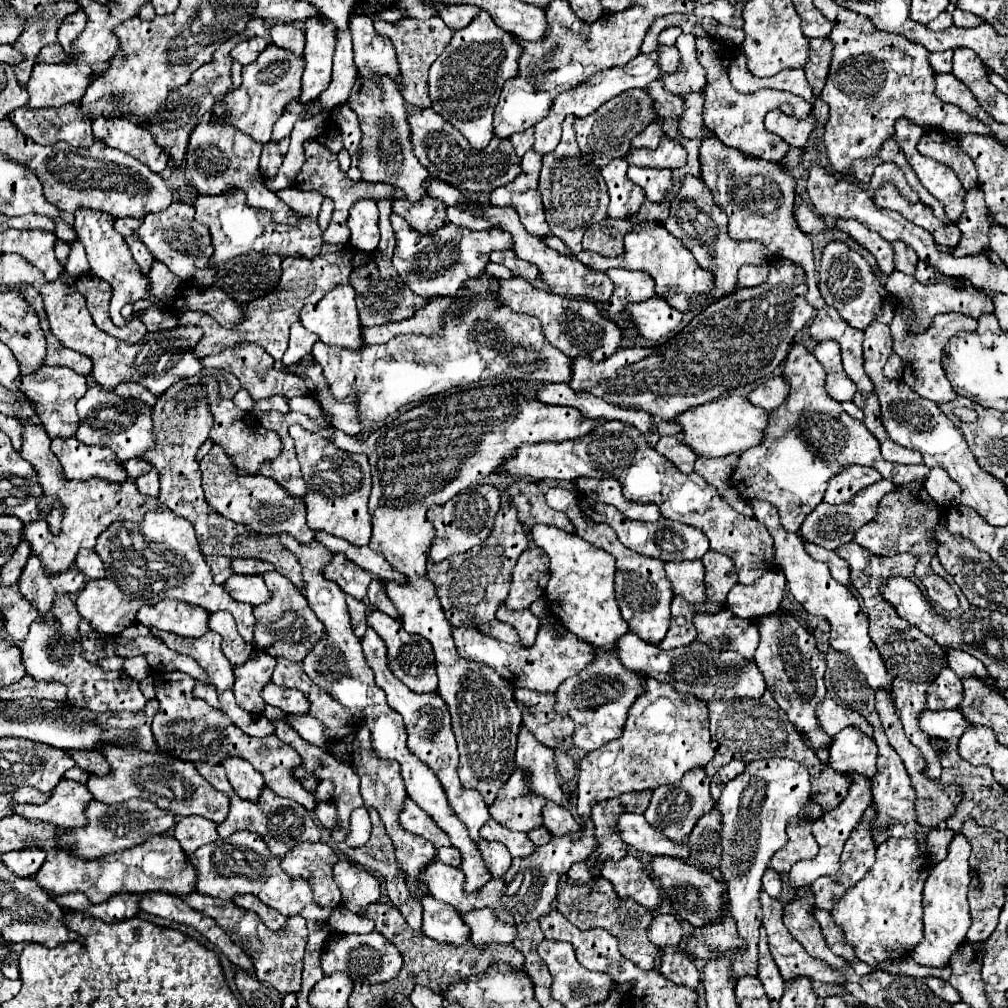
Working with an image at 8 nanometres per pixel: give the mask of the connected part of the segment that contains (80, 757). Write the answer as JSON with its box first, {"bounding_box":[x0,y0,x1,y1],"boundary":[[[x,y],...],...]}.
{"bounding_box":[69,750,111,776],"boundary":[[[71,750],[69,752],[73,756],[73,760],[77,762],[79,768],[95,774],[95,776],[109,776],[111,774],[111,766],[107,764],[105,756],[101,752],[91,752],[91,750]]]}

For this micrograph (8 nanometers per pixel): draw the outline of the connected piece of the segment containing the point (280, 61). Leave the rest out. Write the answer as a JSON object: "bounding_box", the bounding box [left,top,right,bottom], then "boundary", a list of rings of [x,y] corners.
{"bounding_box":[211,44,303,142],"boundary":[[[269,44],[253,64],[243,66],[243,84],[237,90],[225,94],[221,102],[227,112],[223,116],[211,116],[211,124],[229,124],[249,134],[257,142],[269,142],[275,118],[279,118],[279,110],[283,110],[291,98],[299,100],[301,74],[303,58],[295,58],[295,54]]]}

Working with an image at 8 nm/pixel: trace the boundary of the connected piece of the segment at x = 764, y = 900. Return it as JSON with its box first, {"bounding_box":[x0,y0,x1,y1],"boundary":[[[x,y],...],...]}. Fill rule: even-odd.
{"bounding_box":[761,892,843,984],"boundary":[[[761,892],[761,908],[763,908],[763,928],[767,930],[767,938],[769,938],[769,948],[771,948],[771,956],[775,960],[775,964],[779,966],[781,970],[781,976],[783,978],[795,978],[795,976],[807,976],[811,980],[821,980],[821,982],[829,982],[829,984],[841,984],[843,978],[839,972],[831,970],[825,962],[819,962],[815,958],[811,958],[805,948],[791,936],[791,932],[785,928],[783,924],[783,918],[781,918],[781,912],[783,912],[783,906],[779,900],[771,898],[767,892]]]}

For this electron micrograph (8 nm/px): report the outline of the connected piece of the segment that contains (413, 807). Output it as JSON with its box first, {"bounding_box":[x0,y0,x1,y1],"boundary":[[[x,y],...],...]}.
{"bounding_box":[399,798,451,848],"boundary":[[[405,798],[403,808],[399,812],[399,822],[407,832],[423,836],[425,840],[433,842],[435,848],[451,846],[449,836],[443,830],[439,830],[439,826],[433,822],[433,818],[427,816],[411,798]]]}

